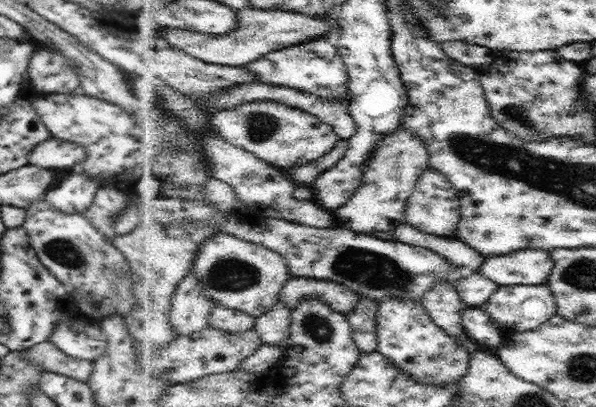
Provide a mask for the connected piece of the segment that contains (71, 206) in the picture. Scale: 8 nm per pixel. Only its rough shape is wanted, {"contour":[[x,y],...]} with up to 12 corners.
{"contour":[[69,174],[43,198],[61,212],[81,214],[102,185]]}

